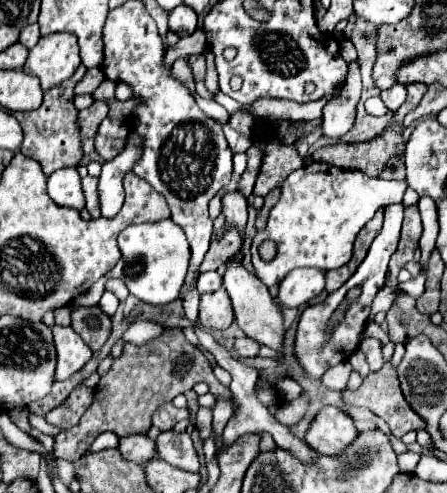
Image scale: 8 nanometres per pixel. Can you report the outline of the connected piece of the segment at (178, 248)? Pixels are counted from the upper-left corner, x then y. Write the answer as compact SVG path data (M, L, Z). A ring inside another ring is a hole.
M170 219L130 225L118 235L118 247L122 251L122 259L110 275L122 279L134 297L148 305L166 305L178 299L190 261L188 241L180 225Z

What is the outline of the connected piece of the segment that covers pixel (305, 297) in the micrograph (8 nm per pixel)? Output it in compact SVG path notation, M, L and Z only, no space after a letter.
M294 269L278 287L278 303L282 307L302 307L324 291L324 271Z

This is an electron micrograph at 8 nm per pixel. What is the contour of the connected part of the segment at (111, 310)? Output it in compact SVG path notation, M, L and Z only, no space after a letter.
M104 291L104 295L102 295L102 299L100 299L100 303L98 303L102 309L104 309L104 313L106 315L114 315L116 313L116 307L118 307L118 299L116 299L116 295L112 293L112 291Z

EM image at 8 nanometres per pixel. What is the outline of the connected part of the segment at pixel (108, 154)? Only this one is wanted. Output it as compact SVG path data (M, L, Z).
M96 135L96 151L104 161L114 159L124 149L124 139L108 139L102 135Z

